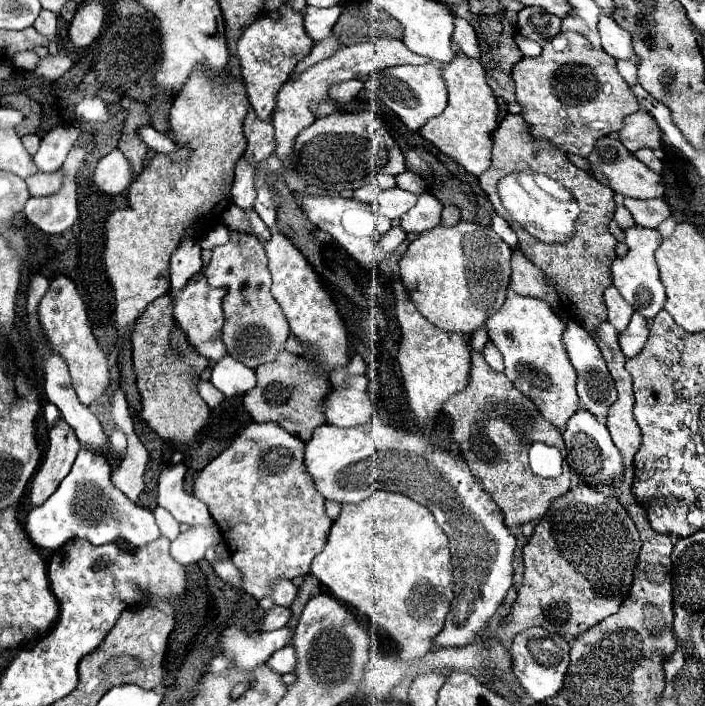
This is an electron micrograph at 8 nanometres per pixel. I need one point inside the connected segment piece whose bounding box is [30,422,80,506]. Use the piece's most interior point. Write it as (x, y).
(63, 448)

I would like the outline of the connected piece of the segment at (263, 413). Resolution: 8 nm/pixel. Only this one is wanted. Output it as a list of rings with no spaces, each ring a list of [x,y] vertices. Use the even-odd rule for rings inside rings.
[[[280,352],[276,360],[256,368],[258,384],[244,396],[244,408],[256,422],[278,422],[284,430],[296,438],[308,442],[312,432],[324,424],[324,414],[320,410],[324,396],[330,392],[328,378],[320,376],[314,362],[302,356]]]

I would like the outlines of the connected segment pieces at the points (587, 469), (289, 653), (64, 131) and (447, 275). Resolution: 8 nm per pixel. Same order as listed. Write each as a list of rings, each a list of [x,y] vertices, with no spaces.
[[[578,410],[566,426],[564,432],[564,442],[566,442],[566,462],[570,466],[570,470],[578,476],[586,486],[608,486],[612,488],[612,484],[616,480],[622,478],[624,474],[624,464],[622,464],[622,456],[620,450],[614,446],[610,432],[604,424],[600,424],[596,418],[592,418],[592,414],[588,414],[586,410]]]
[[[286,646],[286,648],[278,650],[266,664],[268,664],[268,668],[274,670],[276,674],[292,672],[294,666],[296,666],[296,652],[292,650],[292,646]]]
[[[58,126],[58,128],[50,130],[42,138],[40,150],[32,158],[36,168],[40,172],[56,172],[56,170],[60,170],[68,150],[74,146],[78,136],[80,136],[80,132],[76,128],[72,128],[72,126],[68,126],[68,128]]]
[[[458,222],[452,228],[436,226],[410,242],[400,260],[400,280],[426,320],[446,332],[472,334],[500,306],[510,280],[510,254],[506,242],[490,228]]]

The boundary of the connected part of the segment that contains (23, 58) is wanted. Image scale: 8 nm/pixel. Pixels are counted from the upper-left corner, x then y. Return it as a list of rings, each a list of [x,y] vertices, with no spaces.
[[[32,51],[16,52],[10,59],[16,67],[26,71],[34,71],[39,62],[38,55]]]

